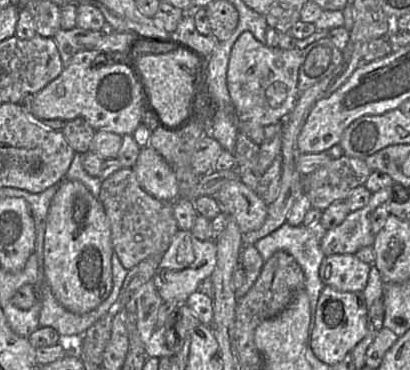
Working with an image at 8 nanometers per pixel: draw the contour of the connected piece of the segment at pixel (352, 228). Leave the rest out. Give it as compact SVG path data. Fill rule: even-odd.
M392 187L373 192L363 208L350 211L339 225L327 230L320 243L324 255L355 254L364 246L372 246L375 234L371 229L370 215L378 206L387 204L391 194Z

